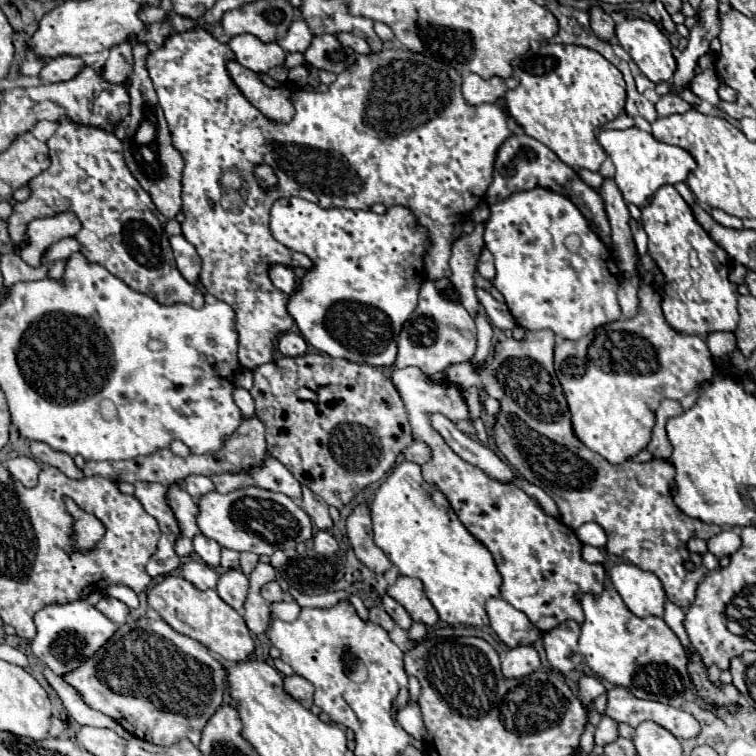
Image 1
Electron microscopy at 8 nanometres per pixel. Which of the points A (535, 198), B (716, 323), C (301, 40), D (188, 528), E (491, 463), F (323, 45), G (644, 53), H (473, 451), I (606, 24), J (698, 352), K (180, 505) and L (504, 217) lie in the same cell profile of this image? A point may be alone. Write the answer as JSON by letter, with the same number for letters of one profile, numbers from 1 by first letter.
{"A":1,"B":2,"C":3,"D":4,"E":5,"F":6,"G":7,"H":5,"I":8,"J":9,"K":4,"L":1}

